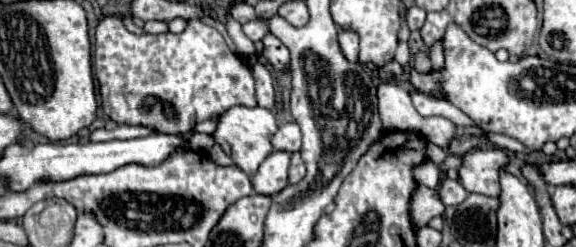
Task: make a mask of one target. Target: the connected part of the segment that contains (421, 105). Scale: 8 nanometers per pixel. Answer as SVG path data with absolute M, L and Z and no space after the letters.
M411 90L409 94L411 94L415 110L421 116L443 116L443 118L449 118L455 126L463 126L463 128L475 126L475 122L465 112L461 112L457 106L453 106L449 100L433 100L415 90Z

